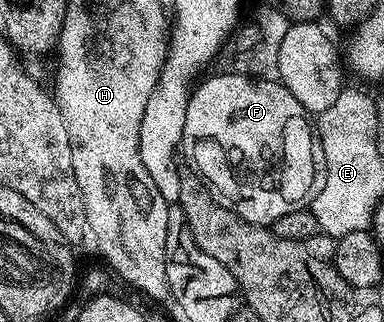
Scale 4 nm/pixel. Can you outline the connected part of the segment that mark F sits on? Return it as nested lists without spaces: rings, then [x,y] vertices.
[[[211,75],[207,80],[205,79],[192,90],[191,100],[185,109],[185,129],[183,130],[183,142],[181,144],[182,158],[187,158],[184,160],[198,171],[199,178],[214,192],[219,202],[237,212],[241,217],[245,217],[245,221],[270,225],[275,223],[277,217],[282,217],[284,213],[300,210],[308,202],[309,196],[317,183],[317,151],[313,146],[312,124],[311,127],[307,124],[309,112],[299,104],[297,97],[293,97],[293,93],[289,93],[289,89],[285,89],[283,84],[274,78],[271,78],[271,80],[250,79],[247,75]]]

